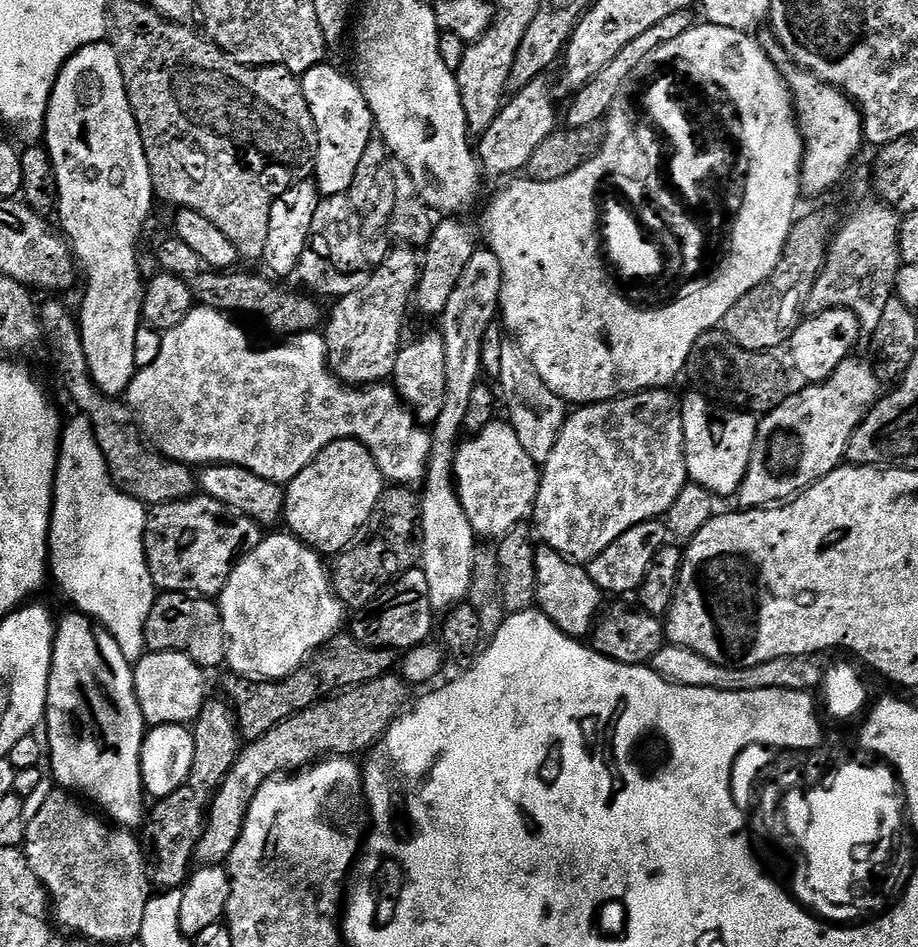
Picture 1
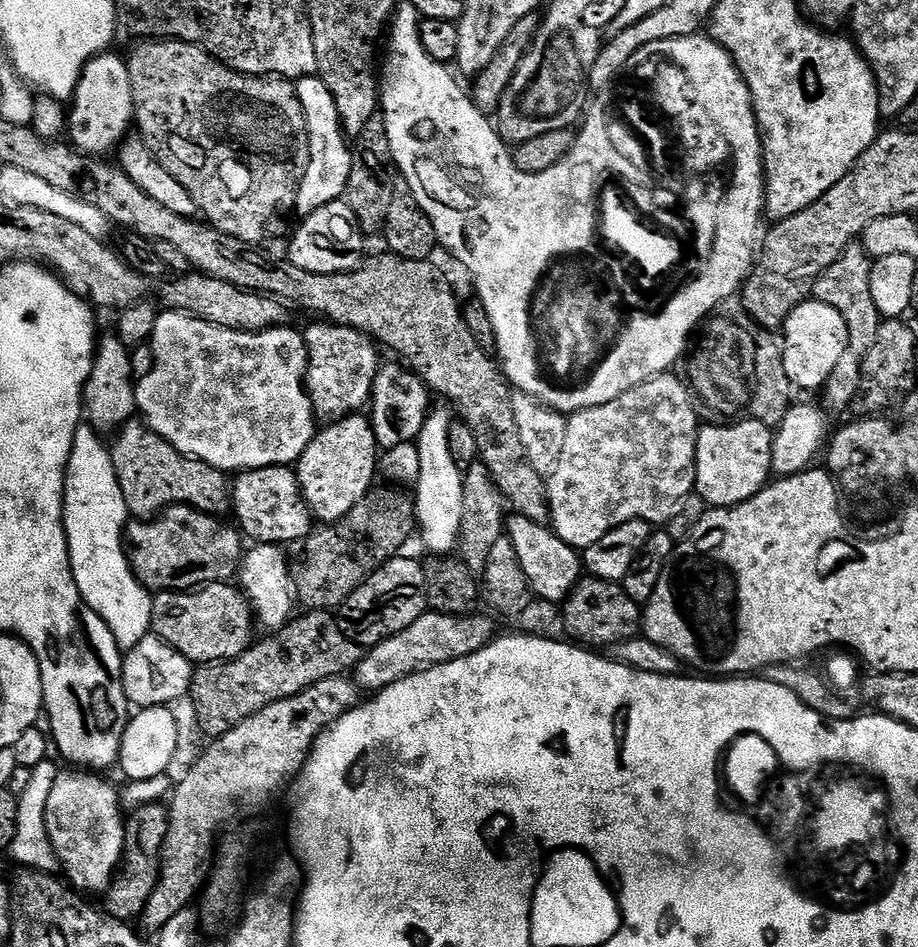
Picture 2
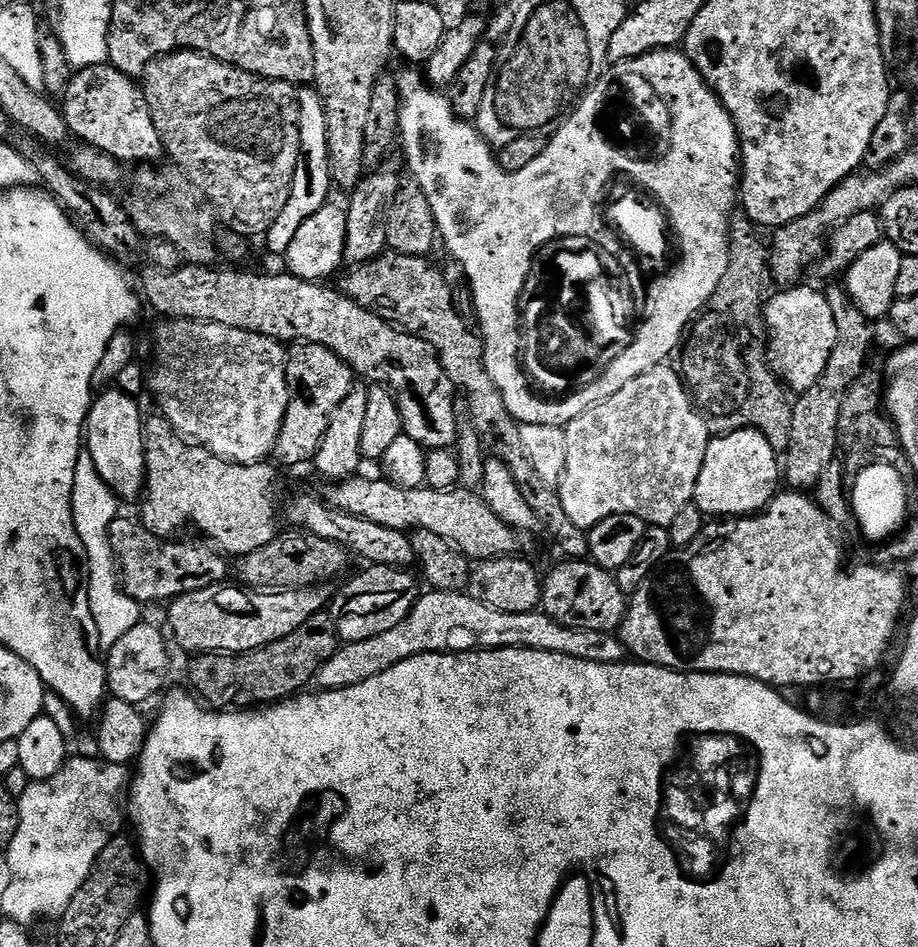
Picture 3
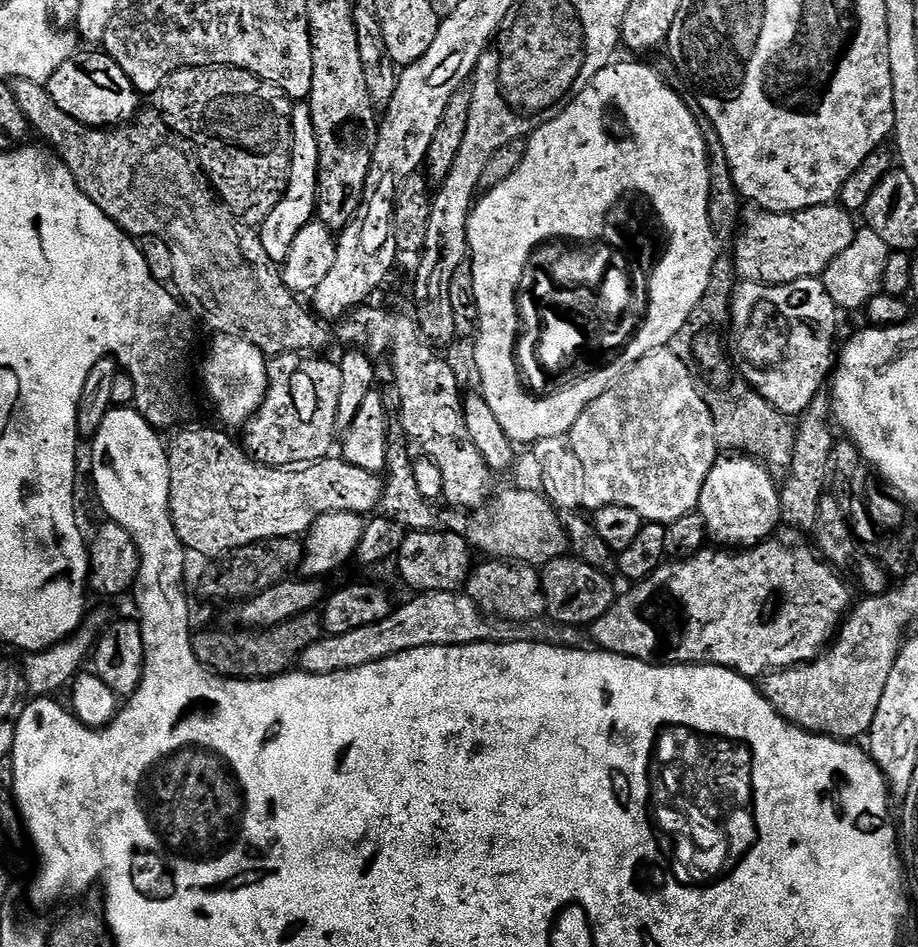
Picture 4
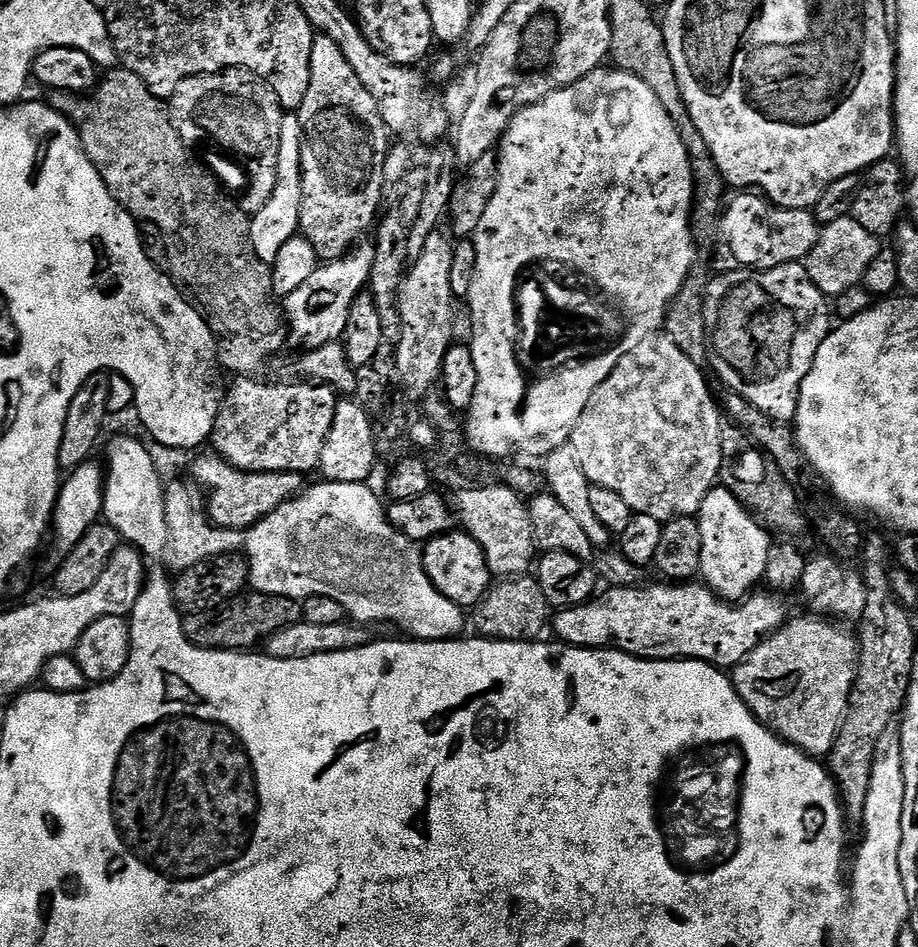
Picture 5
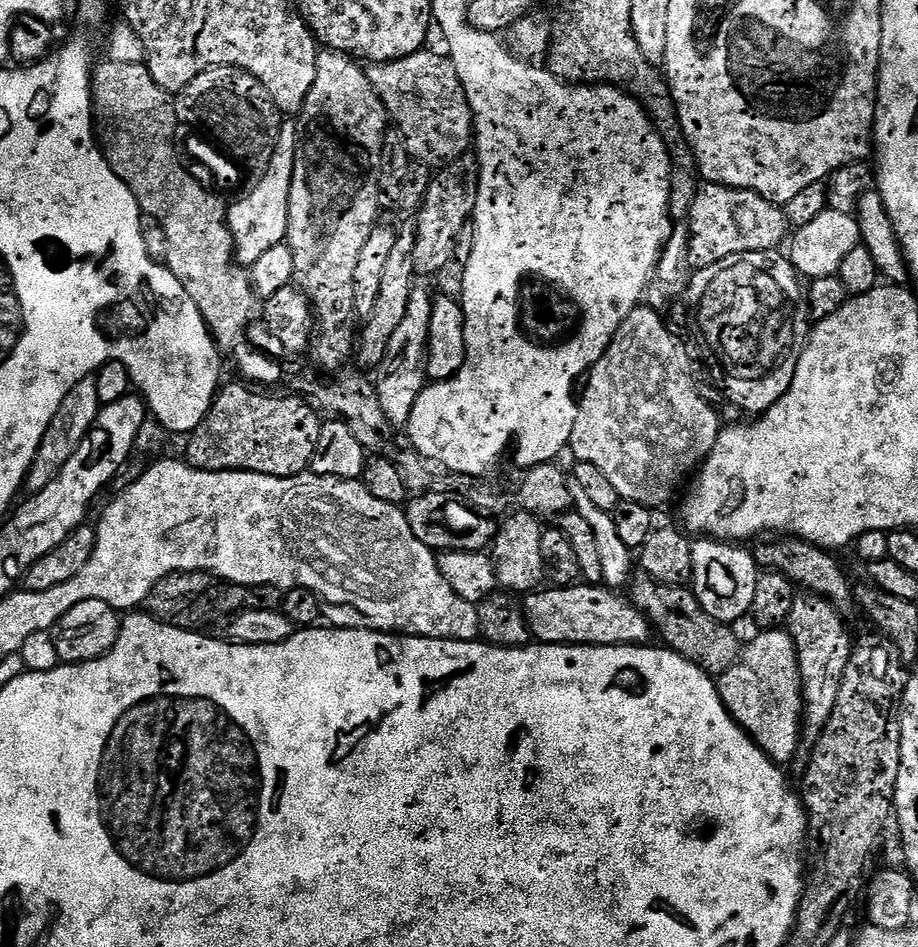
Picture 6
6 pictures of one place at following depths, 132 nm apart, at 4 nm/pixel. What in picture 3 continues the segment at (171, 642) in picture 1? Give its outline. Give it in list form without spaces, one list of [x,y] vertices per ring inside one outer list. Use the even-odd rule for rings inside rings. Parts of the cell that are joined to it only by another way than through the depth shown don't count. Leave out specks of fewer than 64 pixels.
[[[236,582],[215,584],[171,601],[167,607],[168,622],[177,644],[188,654],[249,652],[270,642],[278,642],[278,638],[286,638],[286,634],[294,634],[302,622],[310,622],[310,618],[321,615],[334,595],[332,587],[327,583],[312,588],[262,592]]]

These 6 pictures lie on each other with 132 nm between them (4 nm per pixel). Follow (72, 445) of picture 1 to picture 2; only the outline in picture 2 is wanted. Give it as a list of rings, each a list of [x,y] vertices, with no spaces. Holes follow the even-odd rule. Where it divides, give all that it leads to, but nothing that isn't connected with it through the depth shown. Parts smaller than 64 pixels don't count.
[[[82,426],[74,434],[74,446],[70,450],[70,462],[64,472],[64,529],[70,550],[70,562],[74,580],[80,591],[80,599],[87,608],[94,610],[110,626],[121,653],[126,653],[144,636],[152,632],[153,593],[145,588],[132,572],[126,551],[126,529],[130,513],[126,498],[122,498],[122,486],[118,486],[118,474],[114,474],[112,453],[107,443],[103,444],[101,433],[91,426]]]

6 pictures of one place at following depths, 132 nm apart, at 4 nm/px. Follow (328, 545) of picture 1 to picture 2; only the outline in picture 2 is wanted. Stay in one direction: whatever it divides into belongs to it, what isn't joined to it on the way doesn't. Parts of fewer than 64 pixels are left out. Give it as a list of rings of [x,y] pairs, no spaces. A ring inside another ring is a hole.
[[[353,414],[341,416],[327,426],[321,427],[296,461],[294,471],[304,500],[312,511],[313,517],[321,525],[336,526],[339,525],[339,520],[344,520],[347,516],[351,517],[355,513],[358,502],[362,502],[366,493],[372,491],[374,487],[372,479],[376,480],[378,476],[378,445],[374,438],[371,419],[364,414]]]

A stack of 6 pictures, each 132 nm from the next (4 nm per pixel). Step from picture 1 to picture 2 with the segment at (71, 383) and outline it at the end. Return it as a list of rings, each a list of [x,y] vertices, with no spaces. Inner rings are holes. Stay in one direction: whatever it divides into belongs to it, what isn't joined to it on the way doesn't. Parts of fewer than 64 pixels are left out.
[[[133,418],[115,433],[110,451],[114,462],[114,474],[118,474],[118,486],[122,486],[122,498],[126,498],[129,513],[137,520],[151,520],[160,515],[166,508],[175,504],[186,504],[209,516],[223,517],[230,508],[230,480],[219,468],[210,466],[201,460],[184,456],[177,448],[170,446],[156,432],[151,432],[143,419]]]

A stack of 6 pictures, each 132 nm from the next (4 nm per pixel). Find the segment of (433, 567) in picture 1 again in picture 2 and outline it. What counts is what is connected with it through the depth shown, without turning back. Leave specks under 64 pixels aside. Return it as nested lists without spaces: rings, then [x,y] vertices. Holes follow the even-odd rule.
[[[447,407],[444,408],[429,411],[420,437],[414,442],[419,455],[419,475],[414,487],[416,522],[419,535],[424,535],[424,544],[432,554],[448,554],[451,548],[453,551],[457,547],[462,522],[464,472],[450,454],[450,426],[454,416]]]

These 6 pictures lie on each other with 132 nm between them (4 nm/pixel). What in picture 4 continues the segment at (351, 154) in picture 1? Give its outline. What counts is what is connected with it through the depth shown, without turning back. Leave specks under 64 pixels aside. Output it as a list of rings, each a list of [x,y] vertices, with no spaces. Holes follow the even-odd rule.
[[[296,102],[292,106],[292,153],[290,154],[290,170],[288,171],[288,188],[284,197],[270,210],[270,214],[258,225],[262,247],[276,265],[283,265],[286,254],[290,254],[290,246],[294,238],[298,238],[298,230],[302,226],[313,223],[316,216],[316,194],[318,192],[318,140],[314,134],[312,115],[307,103]]]

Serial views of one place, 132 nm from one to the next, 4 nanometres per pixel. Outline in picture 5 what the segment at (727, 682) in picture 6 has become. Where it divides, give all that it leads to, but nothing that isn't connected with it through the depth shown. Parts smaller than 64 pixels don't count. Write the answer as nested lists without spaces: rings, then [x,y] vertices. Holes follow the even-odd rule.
[[[807,615],[797,620],[789,619],[781,628],[764,637],[764,641],[742,663],[731,669],[730,679],[734,690],[758,722],[762,722],[785,744],[792,744],[807,756],[824,758],[832,751],[836,735],[848,714],[848,700],[860,665],[860,645],[857,633],[848,629],[851,627],[831,618]]]

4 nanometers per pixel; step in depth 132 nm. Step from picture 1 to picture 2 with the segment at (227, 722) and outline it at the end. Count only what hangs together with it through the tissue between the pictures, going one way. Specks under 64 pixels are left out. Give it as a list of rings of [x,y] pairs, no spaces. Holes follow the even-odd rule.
[[[157,802],[142,805],[127,817],[124,826],[124,858],[103,897],[103,907],[113,921],[128,922],[124,920],[143,917],[146,902],[150,902],[150,894],[154,894],[154,886],[160,881],[160,859],[166,842],[168,811],[163,803]]]

